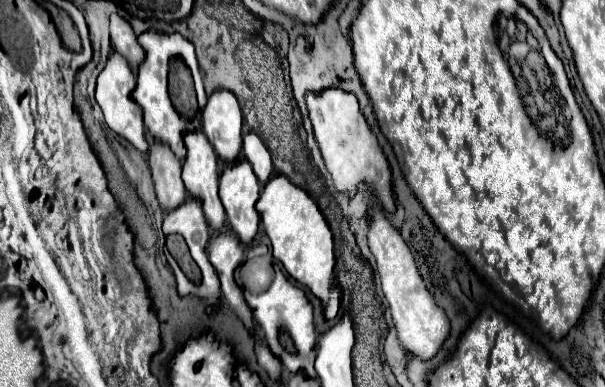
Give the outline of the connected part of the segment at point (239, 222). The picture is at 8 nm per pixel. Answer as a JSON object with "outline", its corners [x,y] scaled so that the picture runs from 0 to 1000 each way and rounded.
{"outline":[[[403,406],[374,426],[364,452],[364,519],[374,540],[383,597],[400,628],[413,628],[426,602],[423,519],[430,509],[430,478],[417,432]]]}

